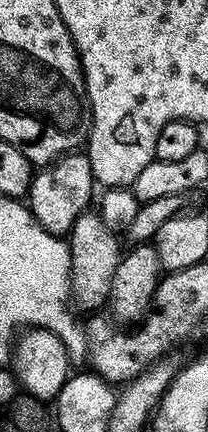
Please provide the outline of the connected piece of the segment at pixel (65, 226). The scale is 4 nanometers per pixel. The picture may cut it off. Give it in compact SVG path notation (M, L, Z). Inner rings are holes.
M85 153L63 154L58 161L51 162L49 166L35 173L28 195L30 213L33 214L38 225L43 226L49 234L69 235L76 220L91 205L95 197L94 190L96 194L94 173L90 167L90 159ZM90 197L92 197L91 202Z

